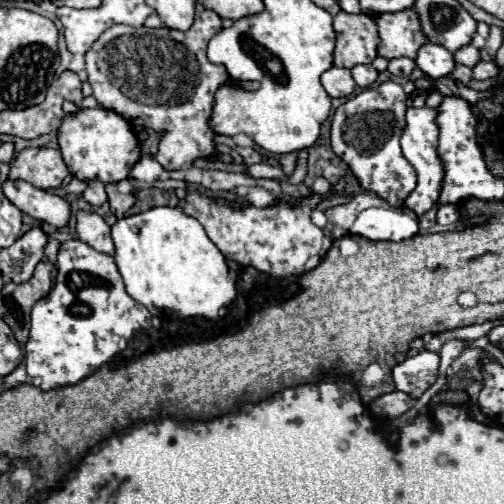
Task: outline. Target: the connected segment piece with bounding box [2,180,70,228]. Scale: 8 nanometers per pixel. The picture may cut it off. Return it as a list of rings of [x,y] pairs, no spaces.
[[[6,180],[2,184],[4,196],[24,214],[48,222],[52,226],[64,226],[70,218],[70,206],[64,198],[40,190],[24,180]]]

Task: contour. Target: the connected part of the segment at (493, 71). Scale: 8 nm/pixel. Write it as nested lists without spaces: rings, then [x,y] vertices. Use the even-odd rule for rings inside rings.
[[[478,62],[472,68],[474,80],[488,80],[488,78],[496,78],[496,76],[498,76],[498,66],[494,62]]]

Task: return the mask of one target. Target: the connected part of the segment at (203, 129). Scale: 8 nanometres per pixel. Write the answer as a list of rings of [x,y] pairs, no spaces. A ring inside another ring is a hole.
[[[202,10],[190,30],[112,26],[86,52],[88,82],[102,108],[114,110],[130,124],[160,132],[154,160],[164,170],[182,170],[196,160],[218,158],[232,164],[232,156],[216,152],[216,134],[208,120],[214,108],[214,94],[230,84],[228,70],[206,58],[206,46],[222,30],[222,18],[212,10]]]

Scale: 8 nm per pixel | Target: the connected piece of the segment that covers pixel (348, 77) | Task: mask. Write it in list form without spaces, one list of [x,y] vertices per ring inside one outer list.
[[[332,66],[330,70],[326,70],[322,74],[322,86],[328,92],[328,96],[332,96],[332,98],[350,96],[356,90],[356,82],[354,82],[350,70],[338,68],[338,66]]]

